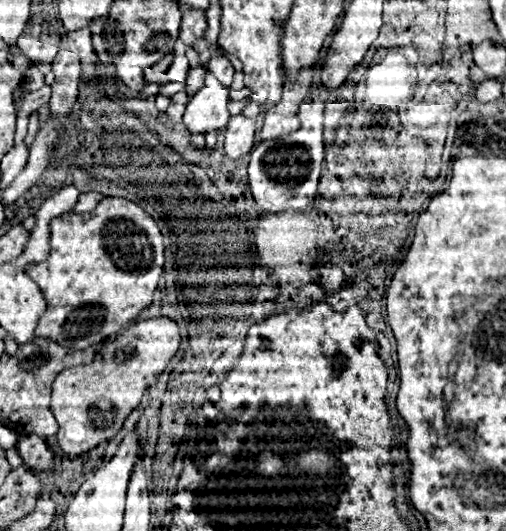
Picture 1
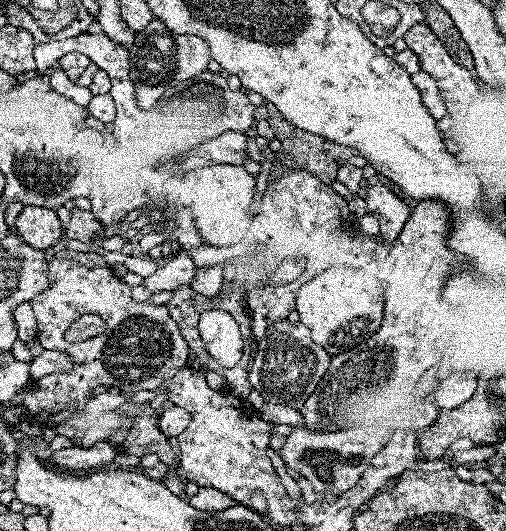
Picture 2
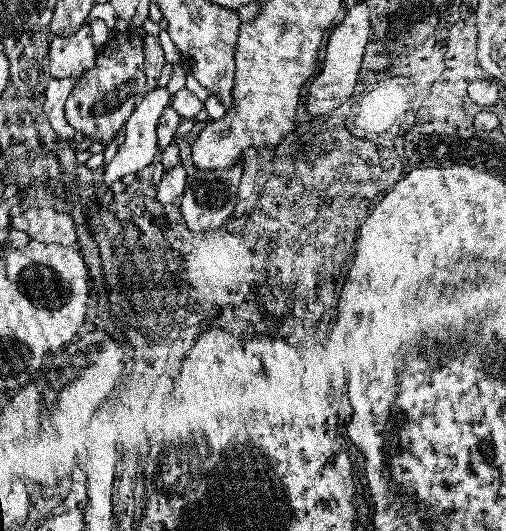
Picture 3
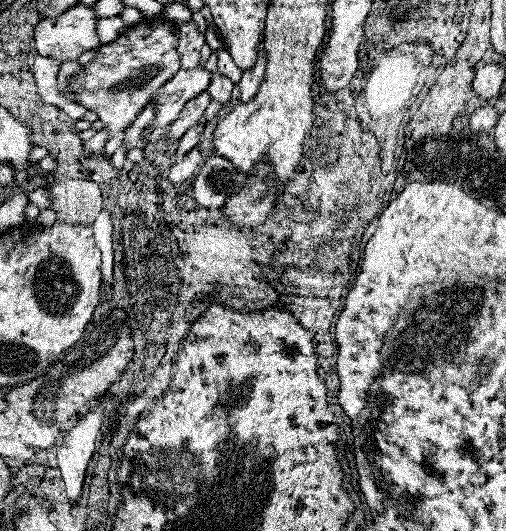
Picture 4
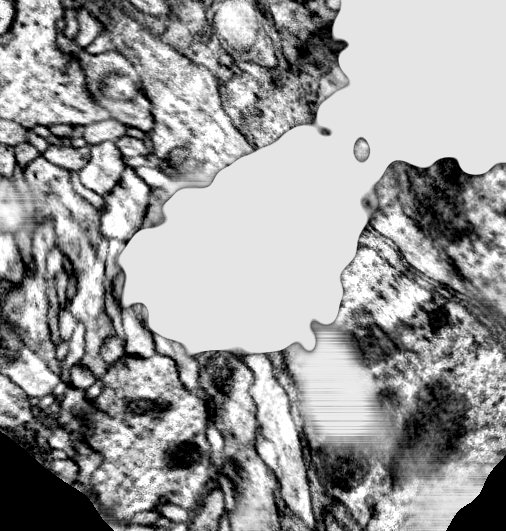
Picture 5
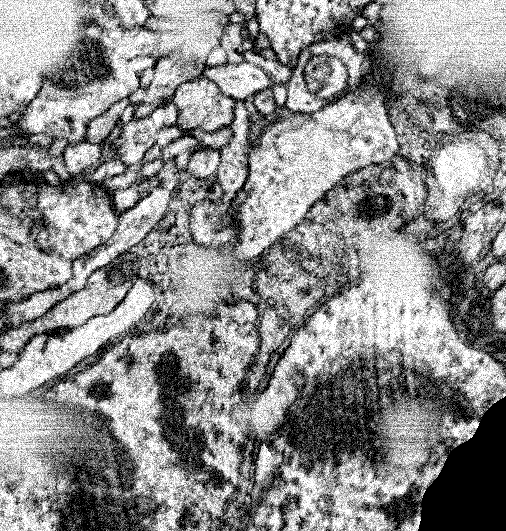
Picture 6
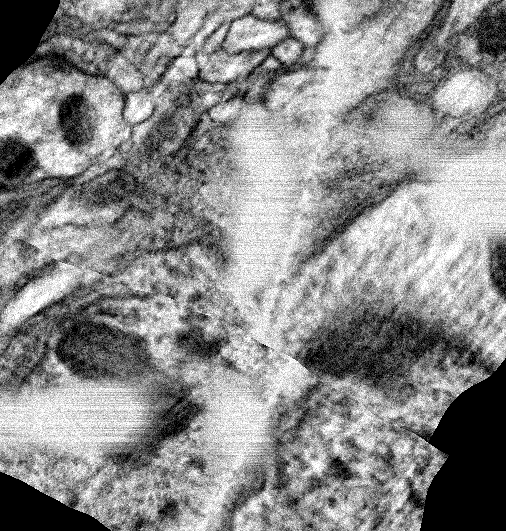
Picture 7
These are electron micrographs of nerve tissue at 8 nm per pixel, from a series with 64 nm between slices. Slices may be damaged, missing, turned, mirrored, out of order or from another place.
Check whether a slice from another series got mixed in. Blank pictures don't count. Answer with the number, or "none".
2

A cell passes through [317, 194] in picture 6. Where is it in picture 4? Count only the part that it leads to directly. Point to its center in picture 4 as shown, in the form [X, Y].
[293, 25]

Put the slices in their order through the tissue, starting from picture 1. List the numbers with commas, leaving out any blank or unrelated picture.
1, 3, 4, 7, 5, 6

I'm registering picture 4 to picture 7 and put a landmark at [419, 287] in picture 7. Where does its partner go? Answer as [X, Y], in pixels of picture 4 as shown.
[439, 257]

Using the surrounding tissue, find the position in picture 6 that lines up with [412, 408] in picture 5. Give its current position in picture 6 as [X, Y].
[127, 491]

